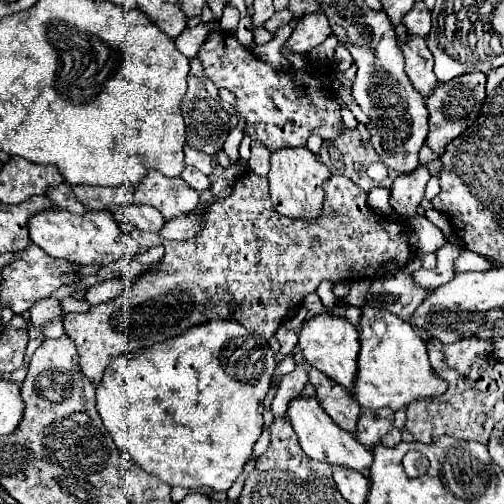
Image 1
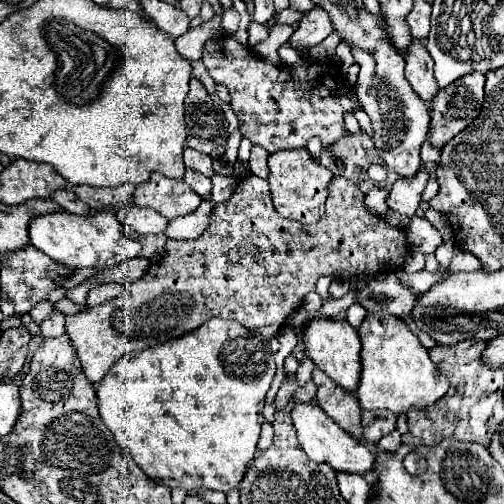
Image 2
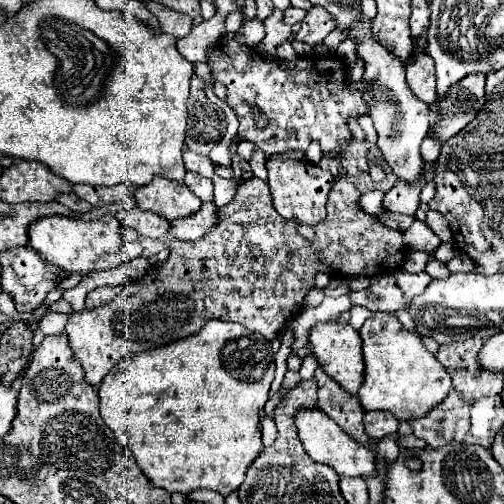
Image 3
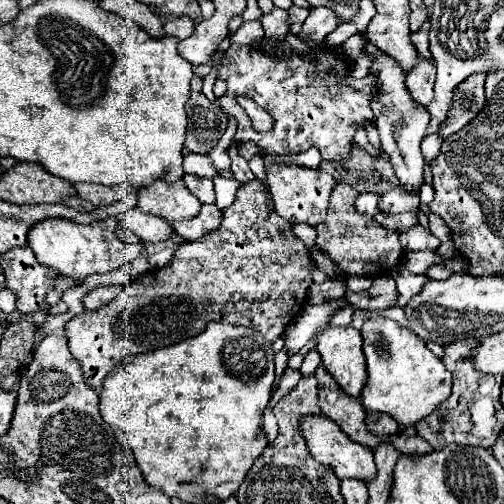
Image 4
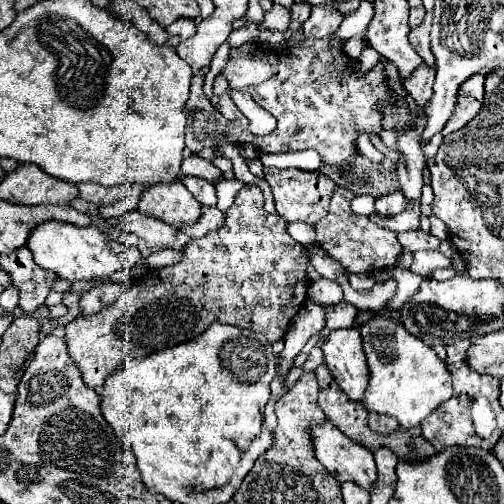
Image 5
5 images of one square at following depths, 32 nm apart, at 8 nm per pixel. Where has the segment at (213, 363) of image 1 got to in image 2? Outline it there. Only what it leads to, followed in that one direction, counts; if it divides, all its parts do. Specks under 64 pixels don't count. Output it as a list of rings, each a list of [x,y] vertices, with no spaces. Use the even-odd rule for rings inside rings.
[[[208,320],[208,324],[204,324],[204,328],[200,328],[200,332],[192,332],[192,336],[182,336],[180,340],[170,340],[164,344],[158,344],[154,348],[148,348],[144,352],[138,354],[128,354],[124,358],[120,358],[104,376],[104,380],[98,384],[98,408],[100,408],[100,416],[104,420],[104,424],[114,432],[116,440],[120,446],[124,446],[134,462],[144,470],[144,474],[148,478],[152,478],[158,484],[172,488],[184,488],[184,490],[192,490],[192,488],[210,488],[210,490],[220,490],[220,492],[228,492],[234,486],[238,486],[244,478],[244,472],[250,464],[250,460],[256,454],[258,448],[258,438],[260,438],[260,424],[262,424],[262,408],[266,402],[266,392],[274,380],[274,372],[276,372],[276,364],[274,364],[274,354],[270,350],[268,340],[264,340],[264,336],[256,336],[256,332],[248,332],[248,328],[244,328],[242,324],[236,324],[232,320]]]

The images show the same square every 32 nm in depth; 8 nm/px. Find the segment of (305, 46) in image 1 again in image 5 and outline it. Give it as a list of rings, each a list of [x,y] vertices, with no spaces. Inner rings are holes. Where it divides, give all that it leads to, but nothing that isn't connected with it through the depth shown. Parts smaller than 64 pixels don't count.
[[[326,4],[314,6],[310,18],[304,22],[304,34],[316,36],[316,38],[330,36],[340,28],[342,20],[344,20],[344,14],[334,6],[326,6]]]

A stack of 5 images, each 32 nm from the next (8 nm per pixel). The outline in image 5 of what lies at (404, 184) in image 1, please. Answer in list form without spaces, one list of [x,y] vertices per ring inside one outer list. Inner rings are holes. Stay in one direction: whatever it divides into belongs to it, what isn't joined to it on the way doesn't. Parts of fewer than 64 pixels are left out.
[[[402,192],[386,194],[386,196],[382,196],[382,198],[378,198],[378,200],[374,202],[374,208],[376,208],[376,212],[378,212],[380,216],[384,216],[384,218],[394,216],[394,214],[398,214],[398,212],[404,210],[404,196],[402,196]]]

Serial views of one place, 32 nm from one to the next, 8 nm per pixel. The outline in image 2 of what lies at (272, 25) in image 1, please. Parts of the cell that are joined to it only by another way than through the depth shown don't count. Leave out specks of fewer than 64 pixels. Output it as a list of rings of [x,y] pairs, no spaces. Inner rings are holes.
[[[286,8],[286,10],[282,10],[280,12],[280,16],[278,16],[278,22],[282,22],[282,24],[296,24],[296,22],[300,22],[304,18],[304,12],[300,12],[300,10],[296,10],[296,8]]]

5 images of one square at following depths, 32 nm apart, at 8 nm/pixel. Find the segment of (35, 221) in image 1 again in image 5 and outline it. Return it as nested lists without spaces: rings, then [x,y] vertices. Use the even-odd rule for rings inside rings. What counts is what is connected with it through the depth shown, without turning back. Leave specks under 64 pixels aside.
[[[60,222],[40,224],[40,228],[36,228],[36,232],[32,232],[32,236],[28,238],[26,246],[30,248],[40,268],[54,272],[58,278],[64,278],[68,282],[112,276],[118,270],[132,268],[140,258],[136,246],[124,246],[120,242],[114,242],[108,236],[104,236],[100,228],[72,228],[72,224]]]

